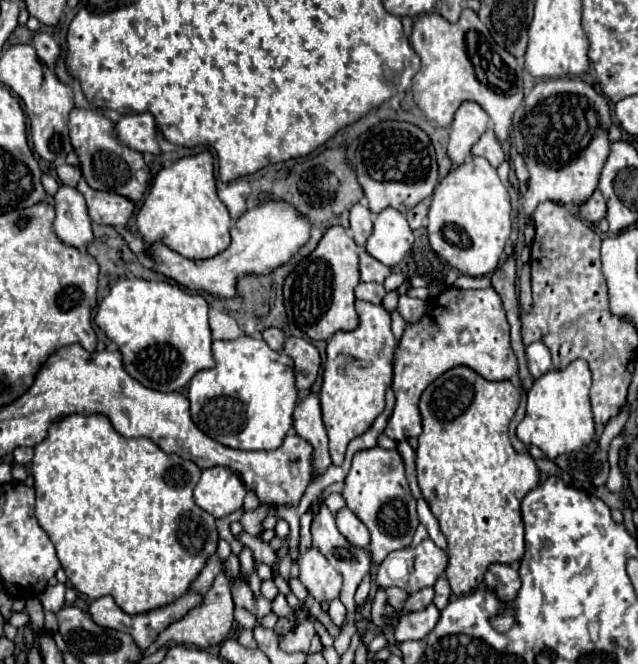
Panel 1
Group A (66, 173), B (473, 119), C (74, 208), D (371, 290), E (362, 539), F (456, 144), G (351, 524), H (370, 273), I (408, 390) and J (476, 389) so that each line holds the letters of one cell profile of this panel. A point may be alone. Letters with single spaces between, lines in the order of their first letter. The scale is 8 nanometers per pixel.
A
B F
C
D
E G
H
I
J

